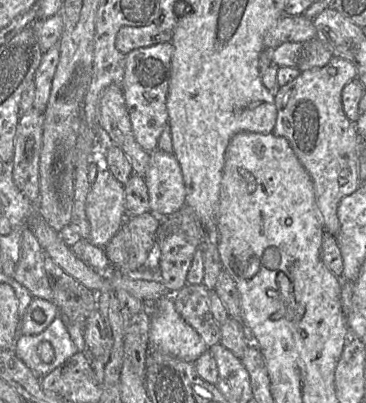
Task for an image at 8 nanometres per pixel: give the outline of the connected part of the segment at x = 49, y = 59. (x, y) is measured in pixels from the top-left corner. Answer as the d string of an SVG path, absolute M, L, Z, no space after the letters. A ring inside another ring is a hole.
M59 43L43 52L35 76L35 97L33 107L41 113L46 112L52 80L59 60Z

